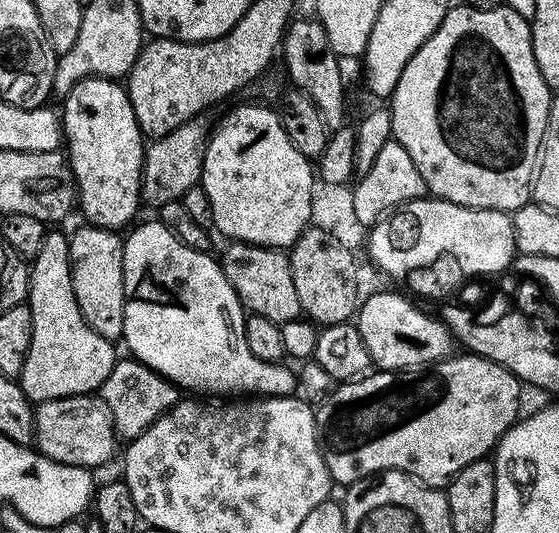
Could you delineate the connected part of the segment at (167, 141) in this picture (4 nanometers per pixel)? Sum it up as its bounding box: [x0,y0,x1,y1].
[140,119,210,209]

